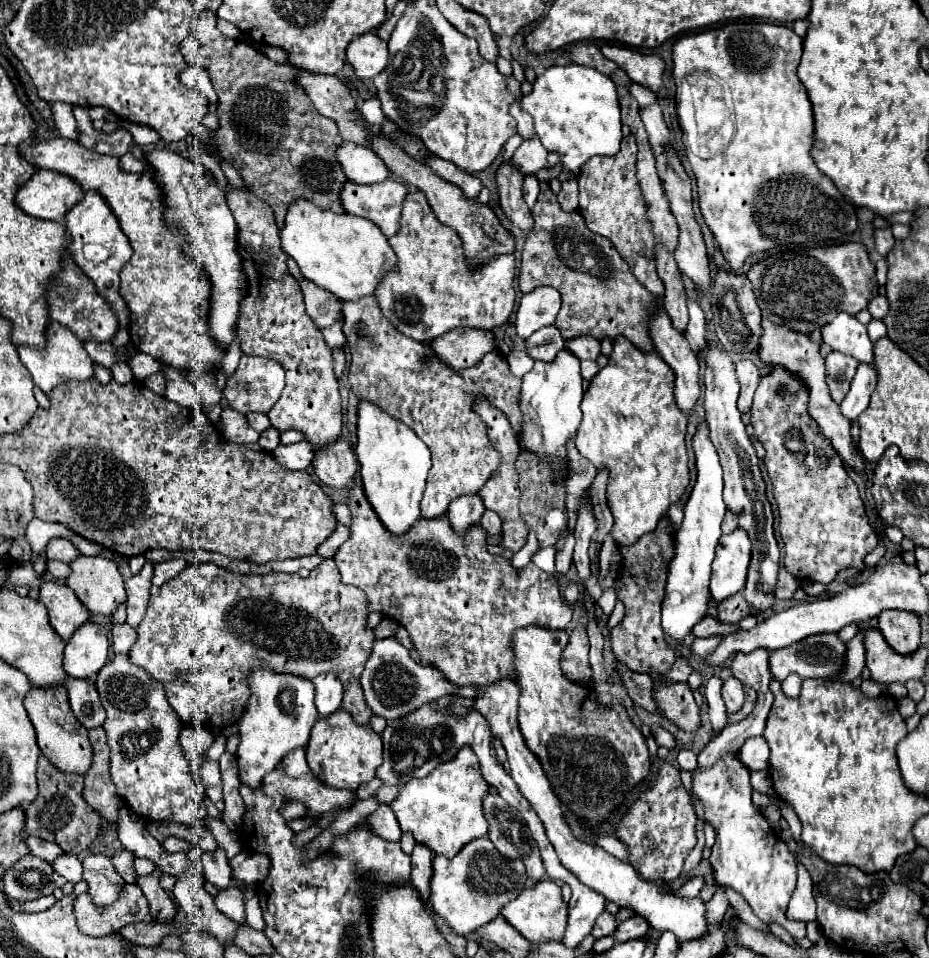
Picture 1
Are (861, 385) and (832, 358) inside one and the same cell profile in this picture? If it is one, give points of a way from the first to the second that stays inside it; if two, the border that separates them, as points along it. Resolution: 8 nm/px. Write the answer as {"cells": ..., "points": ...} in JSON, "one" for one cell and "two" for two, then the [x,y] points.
{"cells":"two","points":[[840,405],[843,402],[845,395],[848,393],[850,384],[854,379],[859,363]]}

